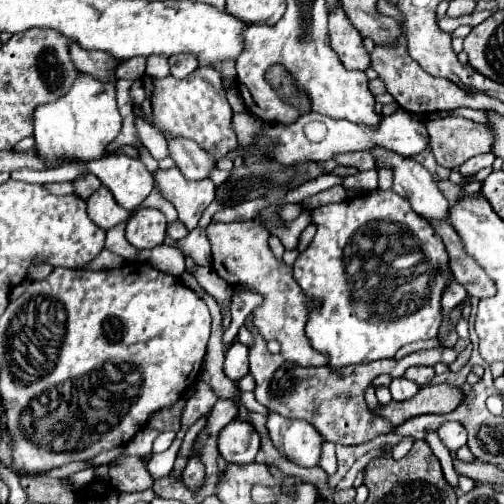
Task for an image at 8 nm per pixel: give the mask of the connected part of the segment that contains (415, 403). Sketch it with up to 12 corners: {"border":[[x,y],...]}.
{"border":[[425,385],[413,399],[391,401],[377,415],[401,425],[461,405],[455,385]]}

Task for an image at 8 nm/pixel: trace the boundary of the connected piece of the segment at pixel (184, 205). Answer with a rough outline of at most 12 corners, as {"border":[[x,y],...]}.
{"border":[[179,169],[157,171],[155,183],[195,229],[215,199],[211,179],[189,181]]}

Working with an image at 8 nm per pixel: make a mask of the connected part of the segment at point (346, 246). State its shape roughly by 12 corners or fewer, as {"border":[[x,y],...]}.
{"border":[[395,191],[313,209],[331,371],[437,337],[447,251]]}

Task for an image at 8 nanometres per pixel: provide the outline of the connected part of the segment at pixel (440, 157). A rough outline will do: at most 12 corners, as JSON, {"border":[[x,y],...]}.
{"border":[[451,115],[425,123],[435,159],[455,169],[493,151],[493,131]]}

